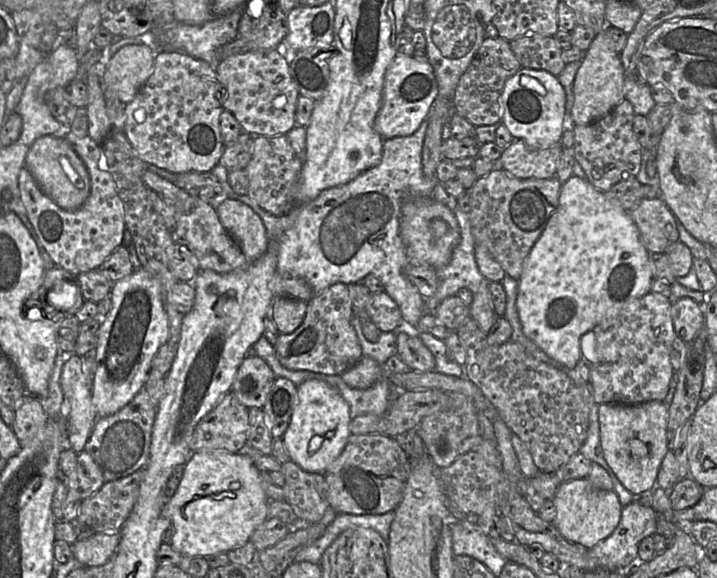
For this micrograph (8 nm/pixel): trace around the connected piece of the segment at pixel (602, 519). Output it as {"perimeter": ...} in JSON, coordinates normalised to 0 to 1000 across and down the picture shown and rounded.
{"perimeter":[[[820,827],[784,834],[771,860],[775,894],[770,907],[795,938],[823,950],[847,931],[861,912],[869,875],[856,848],[831,843]]]}

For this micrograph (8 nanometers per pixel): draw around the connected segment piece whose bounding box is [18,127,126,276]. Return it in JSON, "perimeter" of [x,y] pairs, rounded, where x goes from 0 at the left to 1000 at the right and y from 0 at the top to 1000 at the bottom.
{"perimeter":[[[98,220],[93,221],[88,223],[85,234],[114,277],[126,306],[126,337],[119,351],[102,365],[86,362],[60,332],[35,287],[26,299],[25,322],[38,374],[60,427],[79,462],[88,464],[102,478],[109,478],[138,464],[172,422],[176,386],[172,351],[163,334],[156,303],[149,292],[141,251],[137,251],[124,234],[109,235],[98,225]]]}

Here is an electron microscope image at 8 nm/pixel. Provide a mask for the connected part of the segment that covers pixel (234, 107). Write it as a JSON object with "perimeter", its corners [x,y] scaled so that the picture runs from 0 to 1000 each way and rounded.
{"perimeter":[[[386,85],[344,88],[310,100],[300,112],[305,142],[315,154],[311,190],[322,194],[338,221],[351,235],[399,234],[410,218],[417,168],[404,123],[402,99]]]}

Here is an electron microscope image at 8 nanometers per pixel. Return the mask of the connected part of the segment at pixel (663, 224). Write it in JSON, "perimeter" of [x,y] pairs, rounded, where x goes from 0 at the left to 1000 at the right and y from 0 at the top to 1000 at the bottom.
{"perimeter":[[[897,343],[891,355],[879,365],[879,374],[890,393],[894,417],[905,438],[927,438],[934,424],[947,417],[944,379],[922,343]]]}

